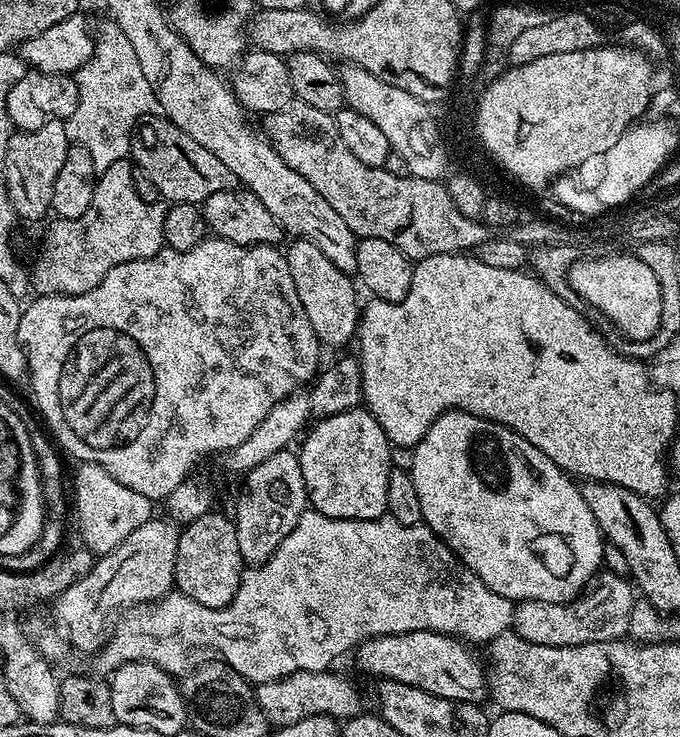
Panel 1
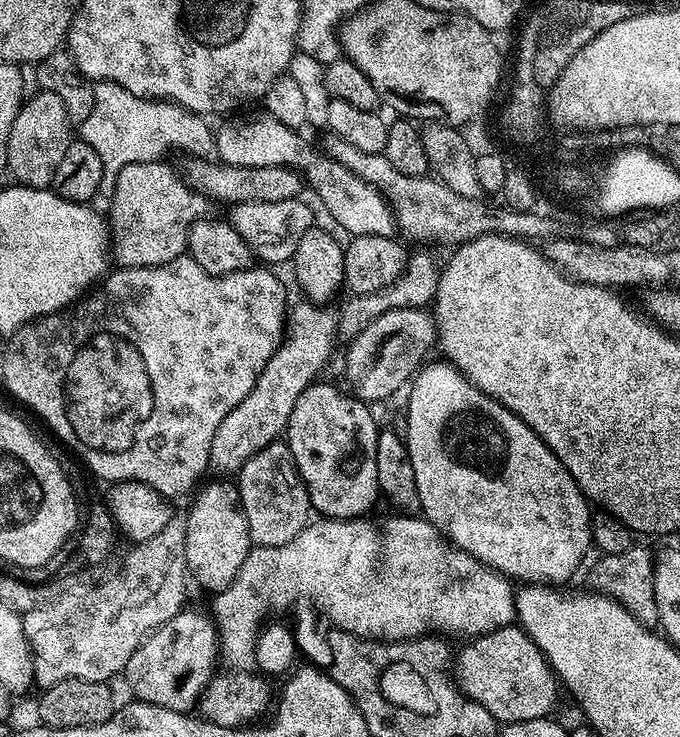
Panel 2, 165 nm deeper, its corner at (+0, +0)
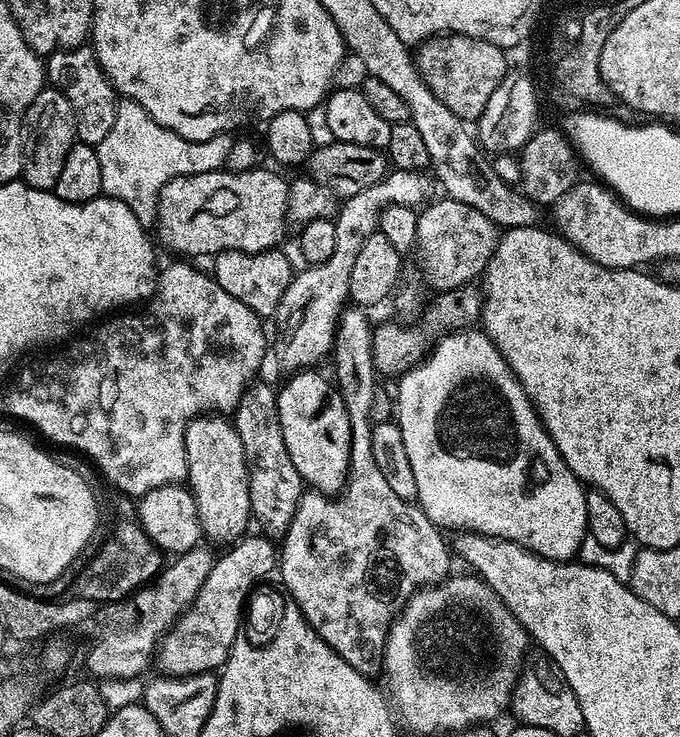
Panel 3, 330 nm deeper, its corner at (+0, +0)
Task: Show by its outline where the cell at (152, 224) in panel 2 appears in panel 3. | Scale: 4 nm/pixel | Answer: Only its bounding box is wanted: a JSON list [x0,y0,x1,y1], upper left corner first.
[155,166,290,257]

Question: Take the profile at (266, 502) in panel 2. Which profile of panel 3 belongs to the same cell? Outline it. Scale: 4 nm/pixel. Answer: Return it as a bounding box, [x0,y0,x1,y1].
[234,383,306,538]

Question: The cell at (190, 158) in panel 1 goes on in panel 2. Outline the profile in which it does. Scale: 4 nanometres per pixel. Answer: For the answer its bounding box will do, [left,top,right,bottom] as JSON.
[182,158,301,205]

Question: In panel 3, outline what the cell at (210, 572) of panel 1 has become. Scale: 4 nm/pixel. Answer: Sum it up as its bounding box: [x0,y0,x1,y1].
[184,414,253,544]

